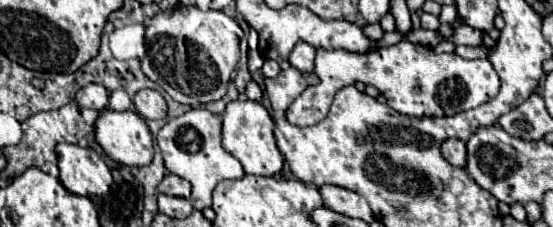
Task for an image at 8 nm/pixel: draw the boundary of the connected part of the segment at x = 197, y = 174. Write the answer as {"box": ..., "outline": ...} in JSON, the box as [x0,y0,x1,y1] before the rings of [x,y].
{"box":[156,109,244,209],"outline":[[[190,109],[180,117],[170,119],[158,133],[156,141],[164,155],[164,165],[170,173],[192,183],[192,205],[194,209],[206,209],[212,205],[212,191],[224,179],[242,177],[244,169],[238,159],[234,159],[224,147],[220,137],[222,121],[206,109]]]}

